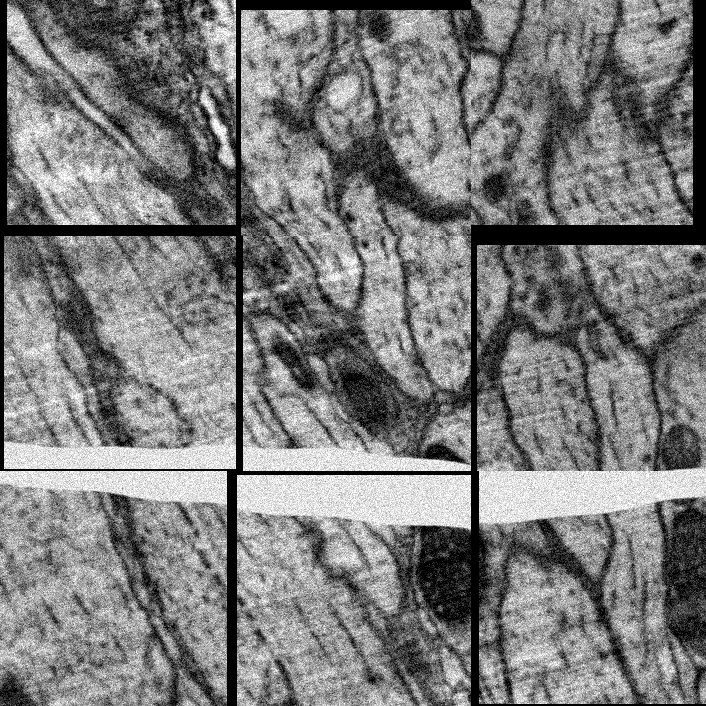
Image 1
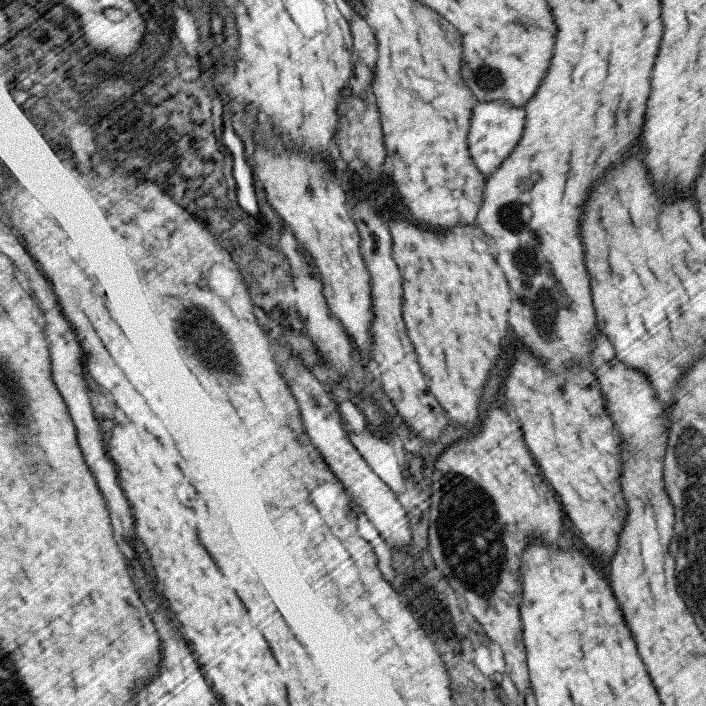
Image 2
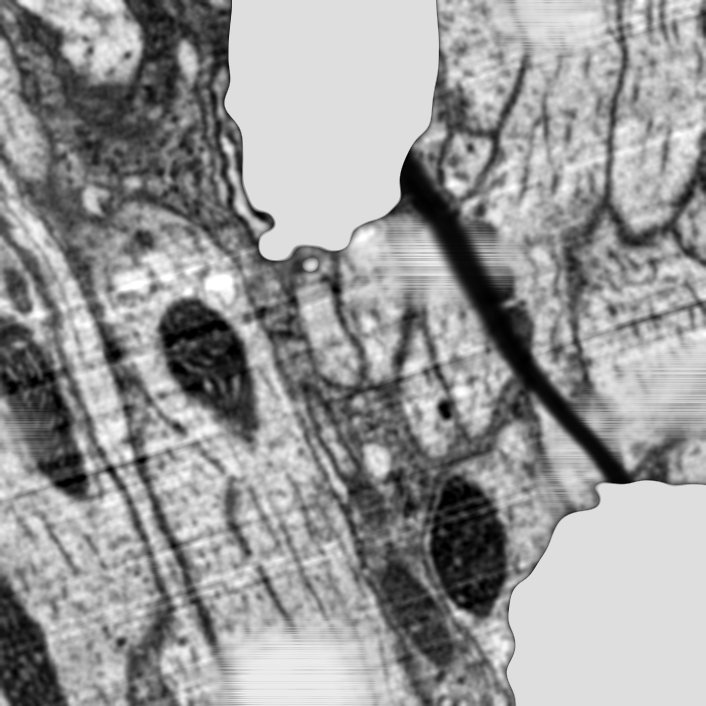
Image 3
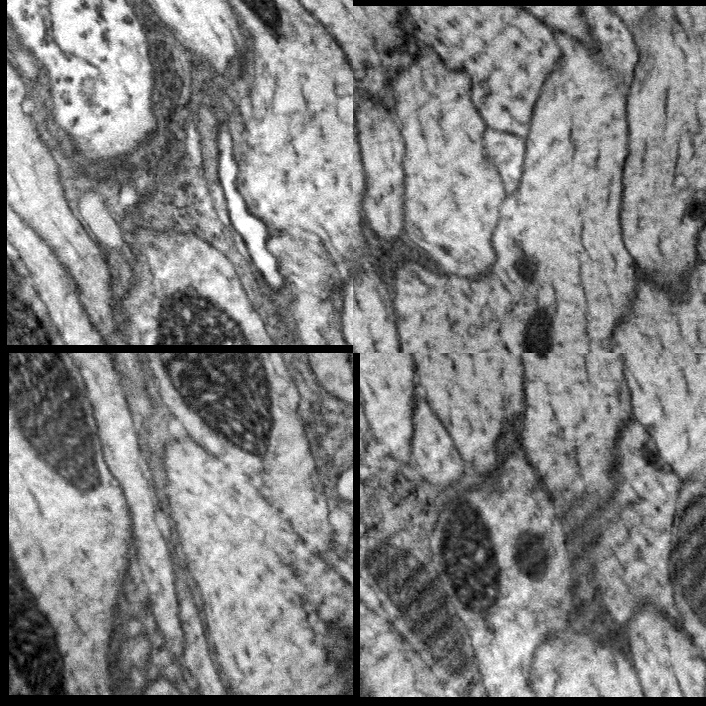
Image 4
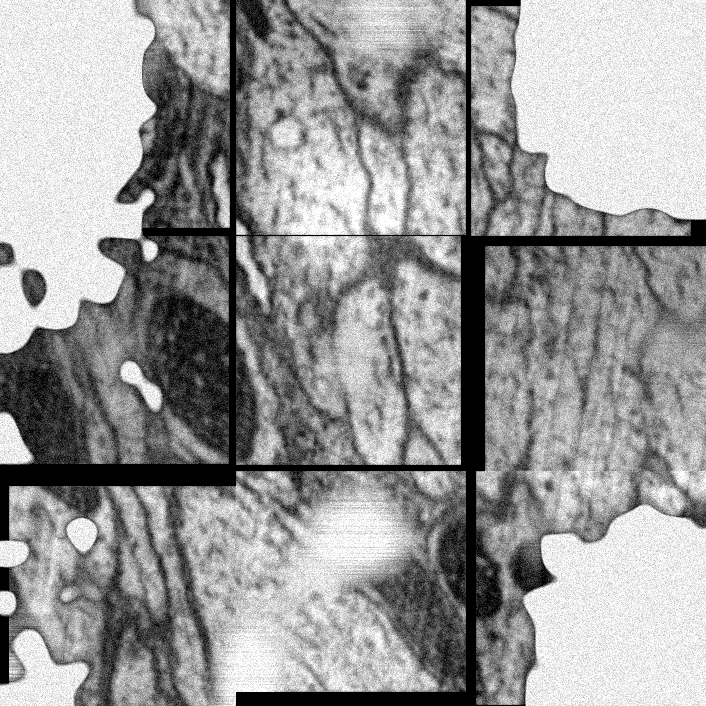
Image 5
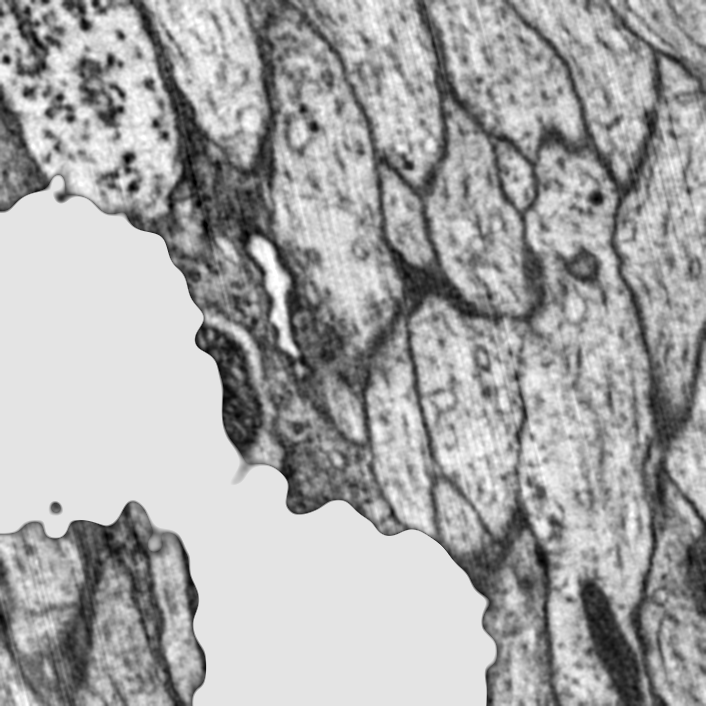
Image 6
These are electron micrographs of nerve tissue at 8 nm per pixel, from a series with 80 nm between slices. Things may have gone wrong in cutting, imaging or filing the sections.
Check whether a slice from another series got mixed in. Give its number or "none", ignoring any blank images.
none

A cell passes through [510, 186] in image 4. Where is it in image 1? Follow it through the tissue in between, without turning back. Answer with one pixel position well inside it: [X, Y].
[471, 79]

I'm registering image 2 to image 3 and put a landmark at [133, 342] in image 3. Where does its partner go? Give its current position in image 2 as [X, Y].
[112, 356]

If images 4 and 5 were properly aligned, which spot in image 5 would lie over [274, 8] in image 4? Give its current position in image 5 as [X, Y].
[263, 15]

